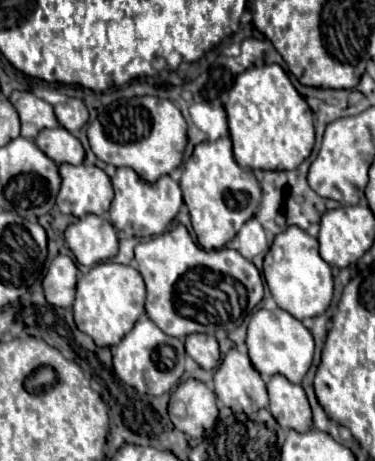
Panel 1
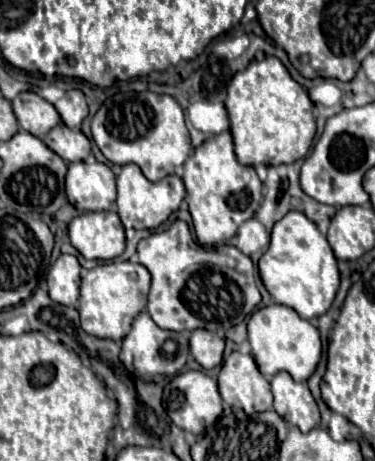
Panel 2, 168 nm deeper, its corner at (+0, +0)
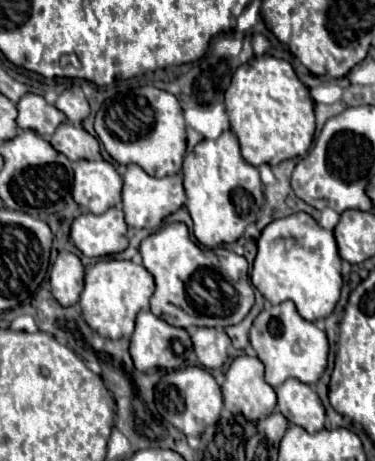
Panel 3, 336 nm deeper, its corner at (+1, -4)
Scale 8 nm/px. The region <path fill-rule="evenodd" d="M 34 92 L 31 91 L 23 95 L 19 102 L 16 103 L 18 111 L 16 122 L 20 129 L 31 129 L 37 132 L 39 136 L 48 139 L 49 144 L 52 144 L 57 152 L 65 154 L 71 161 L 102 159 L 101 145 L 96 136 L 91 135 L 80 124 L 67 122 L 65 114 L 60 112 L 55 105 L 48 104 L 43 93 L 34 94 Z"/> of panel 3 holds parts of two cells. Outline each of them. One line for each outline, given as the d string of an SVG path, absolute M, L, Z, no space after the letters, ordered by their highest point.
M34 92L23 95L16 103L16 122L20 129L31 129L39 136L49 139L49 136L55 133L61 123L66 123L67 119L55 105L46 102L43 93Z
M61 123L55 133L49 136L48 142L57 152L65 154L74 162L83 159L102 159L99 139L87 132L80 124Z

